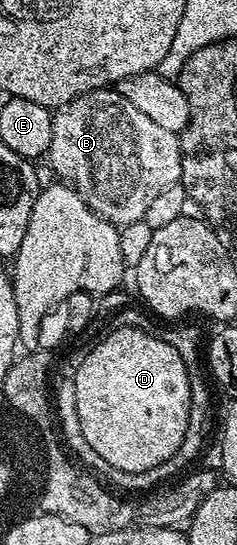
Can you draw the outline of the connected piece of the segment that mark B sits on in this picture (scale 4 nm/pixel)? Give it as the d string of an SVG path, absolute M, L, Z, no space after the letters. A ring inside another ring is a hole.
M104 89L90 91L78 95L73 101L58 108L52 114L53 141L49 145L45 159L51 162L62 182L71 184L102 219L109 220L116 227L124 227L130 223L142 223L145 209L169 185L180 182L183 178L183 149L179 146L179 135L169 129L161 129L141 109L129 105L125 97L119 95L118 90Z

